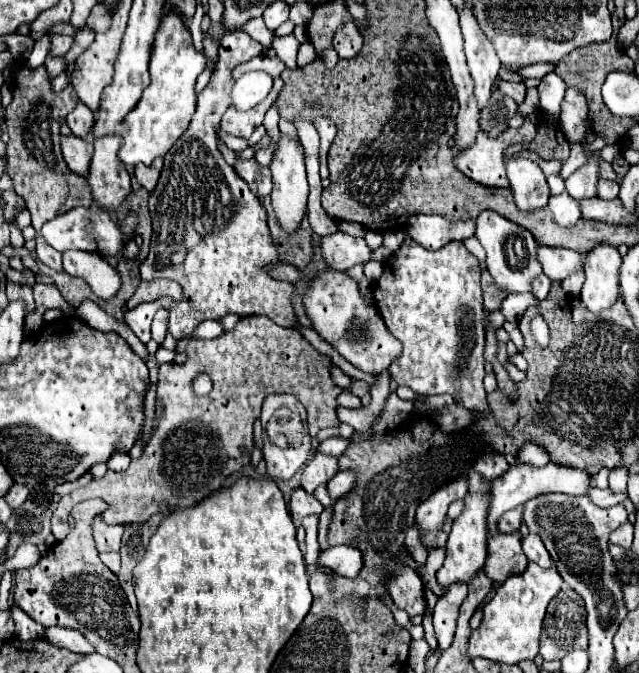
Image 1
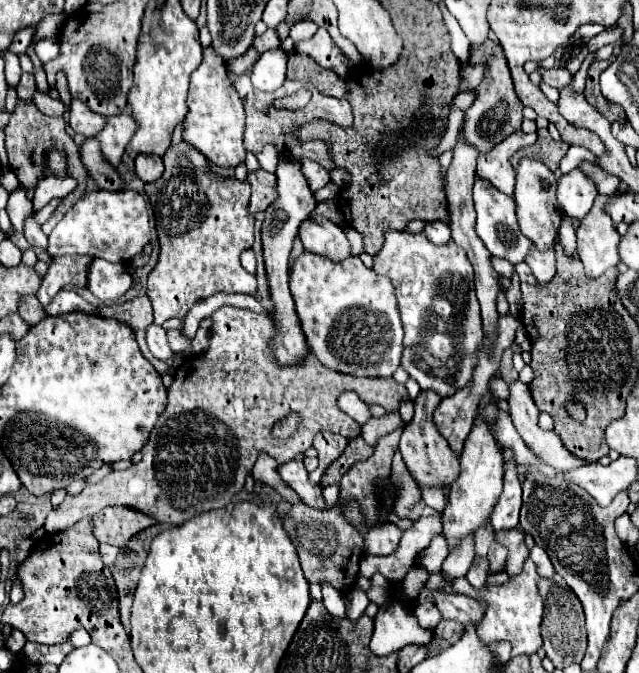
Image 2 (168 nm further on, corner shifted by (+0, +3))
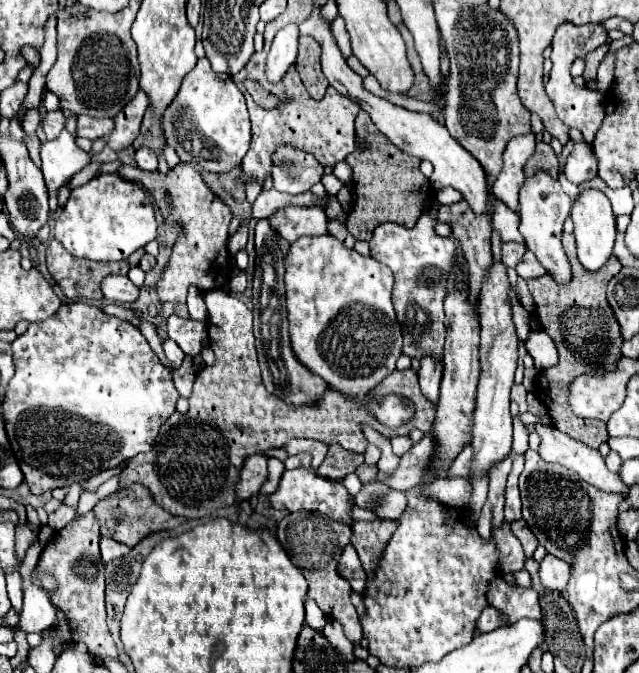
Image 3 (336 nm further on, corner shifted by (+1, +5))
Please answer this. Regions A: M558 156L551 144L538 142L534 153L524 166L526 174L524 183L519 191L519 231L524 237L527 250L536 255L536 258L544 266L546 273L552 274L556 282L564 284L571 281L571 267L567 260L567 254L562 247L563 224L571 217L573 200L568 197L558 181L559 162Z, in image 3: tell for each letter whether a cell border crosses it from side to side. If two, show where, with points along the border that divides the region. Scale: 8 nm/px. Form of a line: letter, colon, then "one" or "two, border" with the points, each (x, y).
A: two, border (528, 173), (540, 168), (556, 178)

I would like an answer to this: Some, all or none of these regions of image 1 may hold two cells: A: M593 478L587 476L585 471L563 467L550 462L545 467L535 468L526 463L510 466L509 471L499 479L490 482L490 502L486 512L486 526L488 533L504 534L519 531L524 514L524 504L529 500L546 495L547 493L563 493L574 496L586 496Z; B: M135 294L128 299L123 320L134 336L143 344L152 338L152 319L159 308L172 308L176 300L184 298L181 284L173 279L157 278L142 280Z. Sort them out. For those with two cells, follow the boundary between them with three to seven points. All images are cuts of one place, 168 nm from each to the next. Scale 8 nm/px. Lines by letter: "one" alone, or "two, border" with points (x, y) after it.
A: two, border (522, 507), (519, 505), (507, 510), (496, 524), (498, 531)
B: two, border (175, 300), (169, 295), (164, 295), (157, 300), (141, 302), (126, 310)

